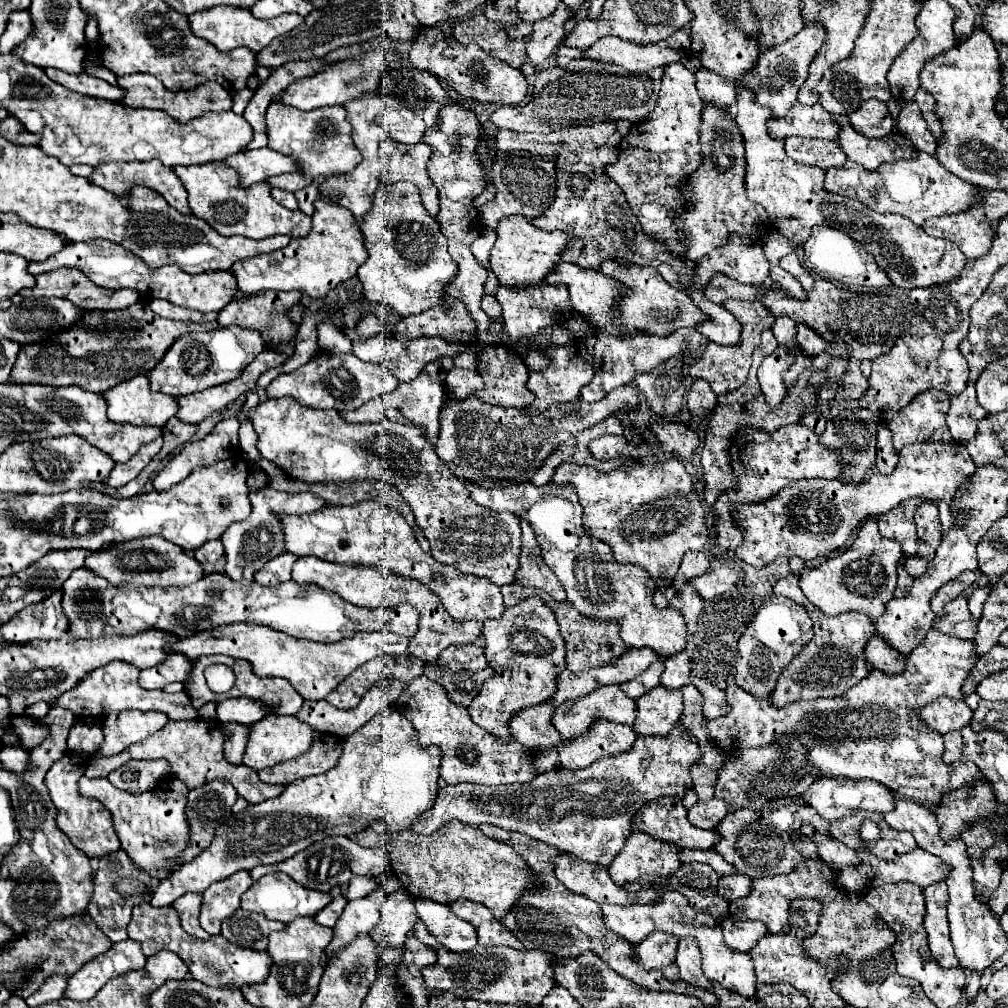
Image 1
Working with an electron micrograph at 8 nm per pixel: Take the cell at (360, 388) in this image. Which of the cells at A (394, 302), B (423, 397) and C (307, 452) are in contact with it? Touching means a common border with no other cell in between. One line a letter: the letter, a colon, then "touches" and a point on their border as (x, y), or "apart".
A: apart
B: touches (370, 400)
C: touches (304, 405)

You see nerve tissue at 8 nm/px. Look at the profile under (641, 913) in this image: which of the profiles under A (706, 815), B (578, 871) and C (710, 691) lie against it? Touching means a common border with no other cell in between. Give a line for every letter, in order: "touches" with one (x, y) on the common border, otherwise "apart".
A: apart
B: touches (632, 902)
C: apart

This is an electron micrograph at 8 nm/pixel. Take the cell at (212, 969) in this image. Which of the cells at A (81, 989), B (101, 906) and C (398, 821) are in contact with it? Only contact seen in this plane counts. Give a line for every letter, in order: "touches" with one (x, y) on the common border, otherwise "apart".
A: touches (139, 944)
B: touches (131, 915)
C: touches (157, 906)

